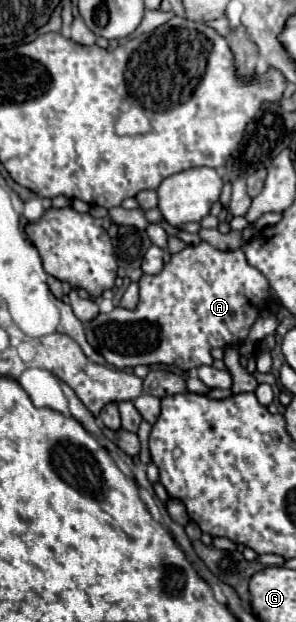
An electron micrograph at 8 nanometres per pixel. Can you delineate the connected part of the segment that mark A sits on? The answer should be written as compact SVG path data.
M201 242L199 246L185 246L181 252L173 254L159 274L143 274L139 288L141 300L135 310L115 306L109 314L97 314L85 324L87 342L115 368L167 364L193 370L203 364L213 364L211 348L225 348L243 342L261 310L269 304L269 282L247 262L245 254L241 250L217 250L207 242Z

